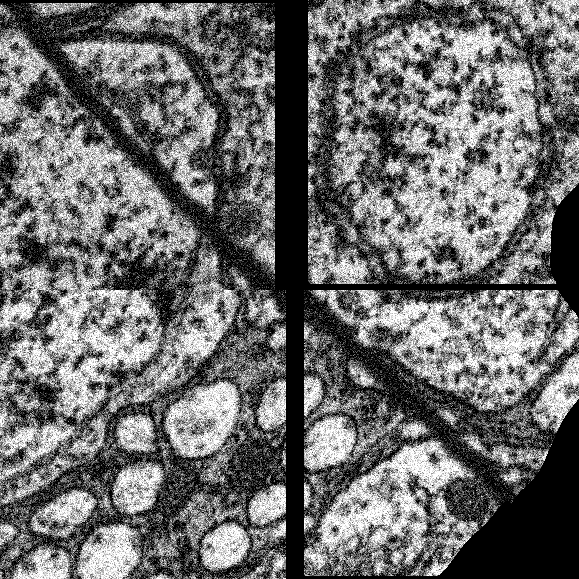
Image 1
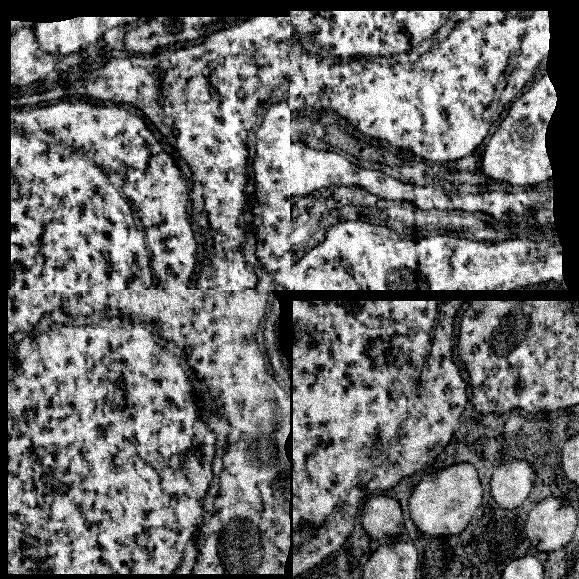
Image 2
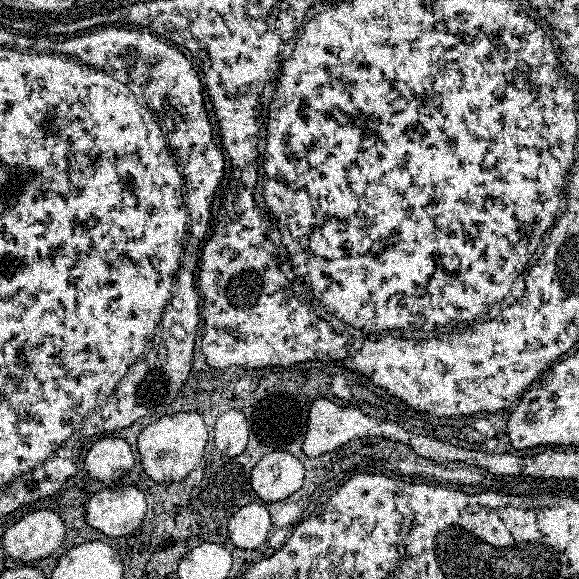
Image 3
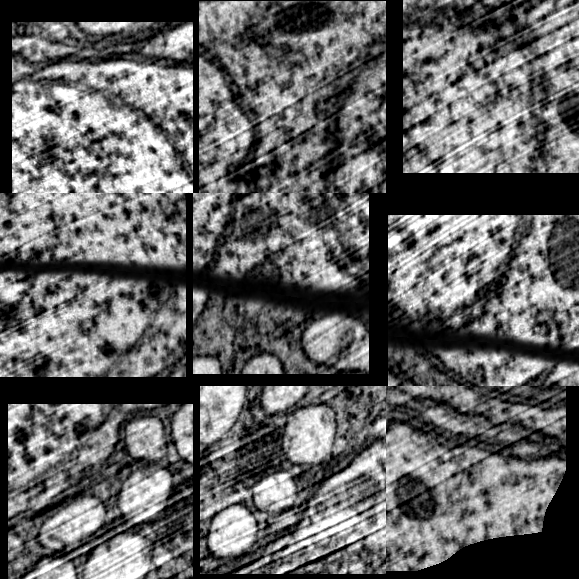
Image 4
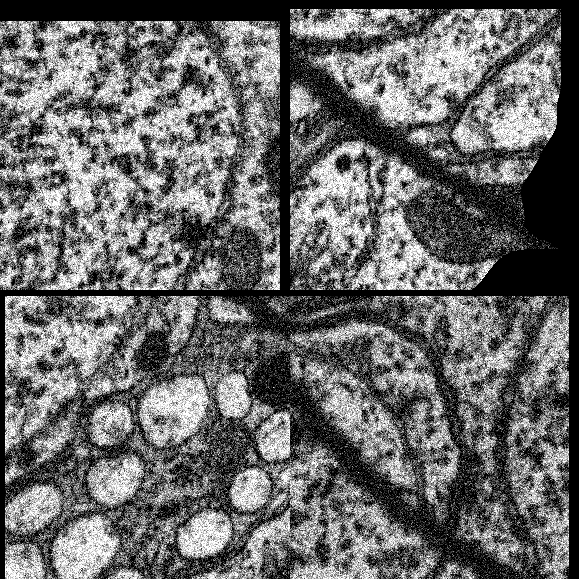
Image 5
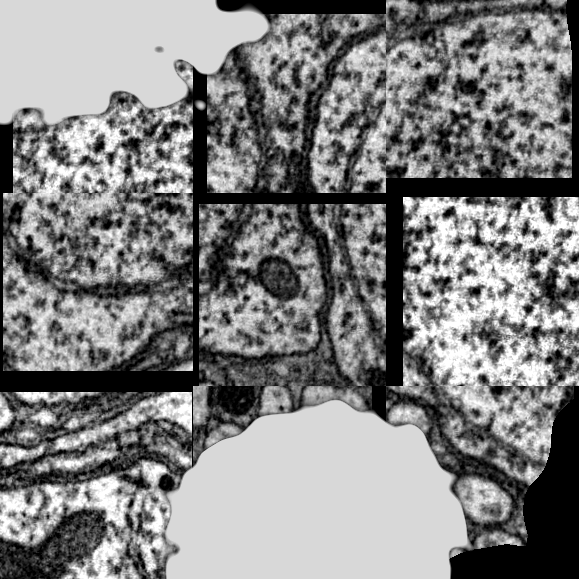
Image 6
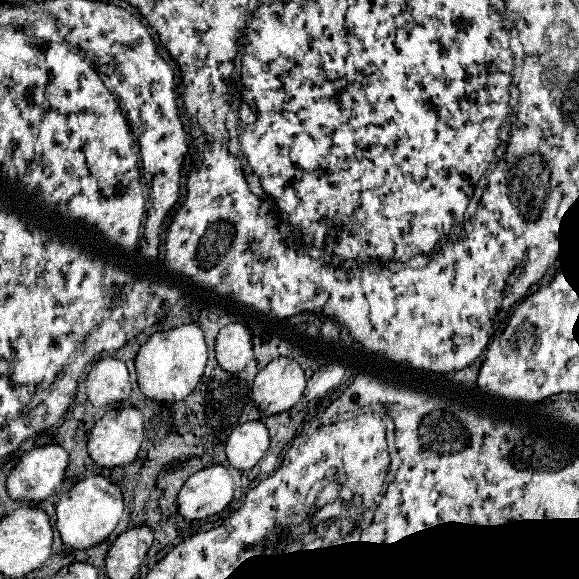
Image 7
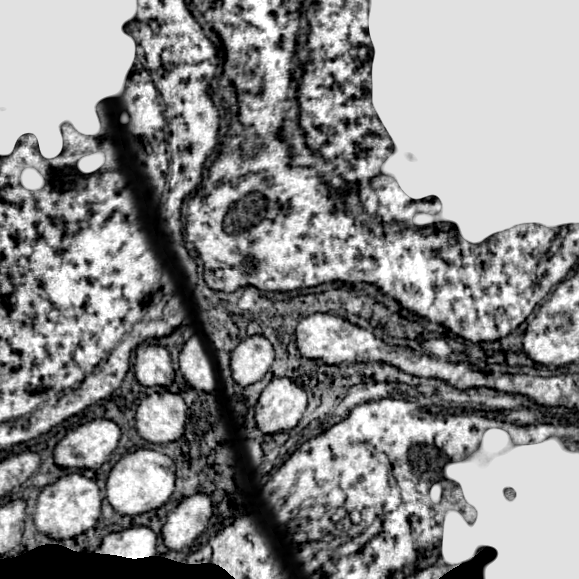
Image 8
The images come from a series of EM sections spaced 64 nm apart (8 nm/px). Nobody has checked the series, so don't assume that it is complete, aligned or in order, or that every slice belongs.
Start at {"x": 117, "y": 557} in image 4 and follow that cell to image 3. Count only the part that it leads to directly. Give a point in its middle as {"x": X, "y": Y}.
{"x": 85, "y": 578}

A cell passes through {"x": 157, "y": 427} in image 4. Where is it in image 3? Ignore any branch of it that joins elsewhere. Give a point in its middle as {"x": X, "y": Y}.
{"x": 112, "y": 458}

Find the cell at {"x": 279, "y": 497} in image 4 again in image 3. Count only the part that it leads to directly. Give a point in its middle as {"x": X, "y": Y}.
{"x": 251, "y": 525}

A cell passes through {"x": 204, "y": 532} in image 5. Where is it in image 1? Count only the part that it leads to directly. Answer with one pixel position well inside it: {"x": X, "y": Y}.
{"x": 226, "y": 547}

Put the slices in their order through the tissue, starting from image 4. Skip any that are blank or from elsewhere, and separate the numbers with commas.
4, 1, 8, 2, 7, 6, 5, 3

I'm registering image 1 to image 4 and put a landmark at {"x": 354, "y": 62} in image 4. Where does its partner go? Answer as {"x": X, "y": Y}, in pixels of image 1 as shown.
{"x": 360, "y": 48}

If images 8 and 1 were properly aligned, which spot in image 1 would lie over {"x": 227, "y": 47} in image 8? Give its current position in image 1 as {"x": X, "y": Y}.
{"x": 224, "y": 114}

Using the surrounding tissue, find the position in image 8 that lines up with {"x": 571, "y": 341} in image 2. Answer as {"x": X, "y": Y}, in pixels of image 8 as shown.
{"x": 309, "y": 227}

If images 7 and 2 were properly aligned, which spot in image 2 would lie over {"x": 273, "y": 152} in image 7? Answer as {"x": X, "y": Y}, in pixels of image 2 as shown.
{"x": 277, "y": 257}

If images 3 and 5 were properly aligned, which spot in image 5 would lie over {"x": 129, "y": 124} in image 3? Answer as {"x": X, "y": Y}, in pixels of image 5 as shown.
{"x": 361, "y": 421}

